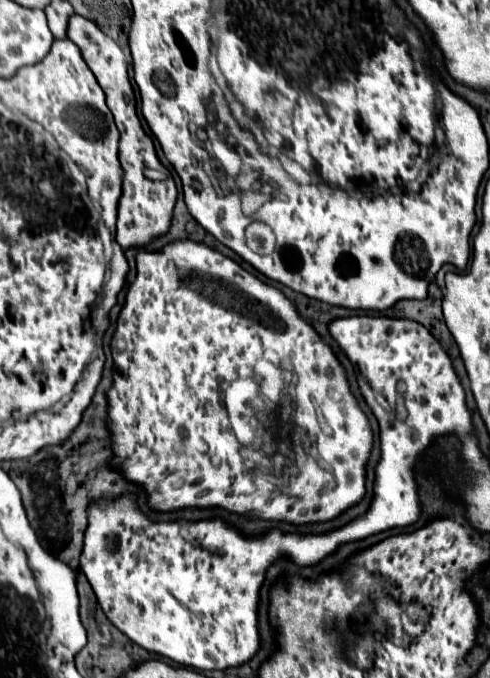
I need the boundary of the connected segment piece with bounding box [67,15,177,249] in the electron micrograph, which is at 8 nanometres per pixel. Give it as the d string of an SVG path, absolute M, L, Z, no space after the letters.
M79 15L69 17L67 37L79 47L83 61L93 71L97 83L105 91L107 107L111 109L115 125L121 133L119 161L121 161L121 167L123 167L123 195L121 195L121 201L119 201L115 239L123 249L143 247L151 239L167 233L167 229L171 225L171 215L173 215L175 197L177 197L175 181L173 181L171 175L167 175L169 171L157 159L153 141L143 131L141 121L137 119L135 93L133 93L133 87L129 83L127 63L125 63L125 55L123 55L121 47L111 37L101 33L101 29L93 21L87 21L85 17L79 17Z

